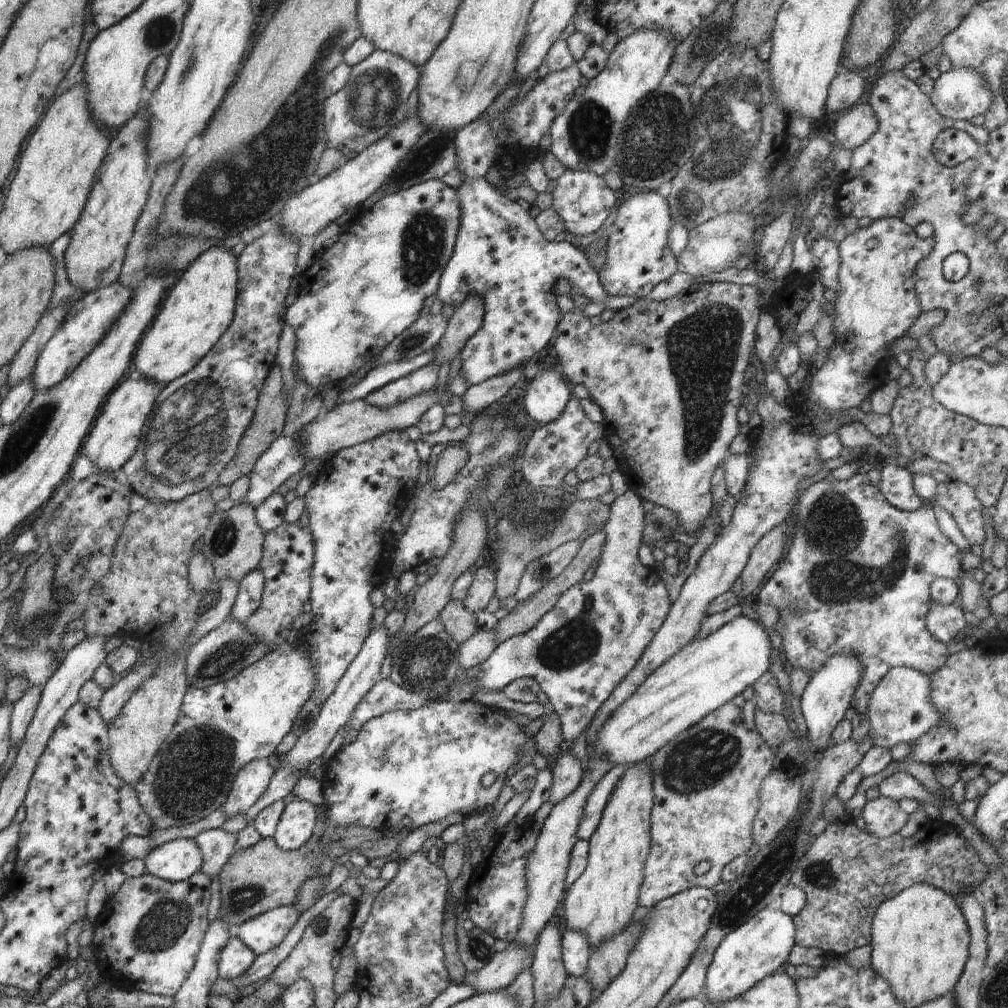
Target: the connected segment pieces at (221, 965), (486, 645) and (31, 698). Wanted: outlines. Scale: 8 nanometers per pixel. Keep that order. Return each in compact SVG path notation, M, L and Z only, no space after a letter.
M232 933L228 944L220 952L218 960L218 975L224 980L234 980L242 976L254 963L257 957L247 948L237 936Z
M479 629L472 638L458 646L458 664L460 668L472 669L485 662L492 652L498 648L500 642L496 638L496 630L484 632Z
M30 685L24 696L13 704L12 718L10 718L10 745L20 747L22 738L26 735L28 726L35 716L43 686Z

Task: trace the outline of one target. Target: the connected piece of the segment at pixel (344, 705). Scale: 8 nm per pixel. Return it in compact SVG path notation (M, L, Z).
M384 624L372 628L370 635L364 640L358 656L352 660L350 667L338 682L334 692L332 692L326 702L324 702L320 710L320 715L316 718L316 722L314 722L312 728L298 737L296 745L286 754L286 758L282 760L282 764L280 764L278 770L274 772L271 782L268 784L268 788L266 788L266 792L264 792L264 794L260 796L260 799L244 814L247 825L253 824L254 820L256 820L256 816L258 816L261 811L268 808L268 806L275 804L277 801L282 801L288 796L300 778L298 774L307 770L315 760L318 760L320 756L324 755L336 734L346 725L346 722L350 720L354 708L358 707L360 700L364 698L366 692L369 692L372 686L382 679L380 670L390 640L388 630L386 630Z

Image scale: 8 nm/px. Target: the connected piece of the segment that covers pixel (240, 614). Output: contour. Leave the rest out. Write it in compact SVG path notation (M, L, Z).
M252 570L240 581L236 604L230 610L229 618L236 622L247 623L248 618L258 610L263 603L264 576L260 570Z

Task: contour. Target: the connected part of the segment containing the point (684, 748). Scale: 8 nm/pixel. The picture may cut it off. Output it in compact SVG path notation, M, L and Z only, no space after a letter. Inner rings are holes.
M731 701L720 706L647 759L654 768L654 806L650 818L651 848L644 866L638 906L650 909L654 904L690 888L712 890L722 881L724 868L752 848L752 824L760 805L758 794L762 780L775 766L776 752L757 731L748 730L742 711ZM702 861L709 861L710 869L697 876L694 868Z

